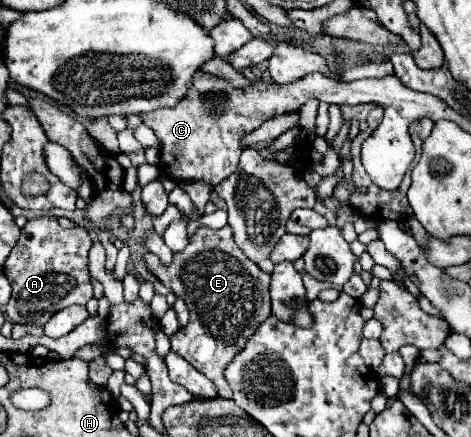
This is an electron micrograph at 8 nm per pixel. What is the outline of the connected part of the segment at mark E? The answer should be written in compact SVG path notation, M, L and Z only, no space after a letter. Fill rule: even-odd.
M230 225L222 229L198 227L194 243L188 245L182 253L176 253L172 263L166 267L152 253L144 255L148 269L174 291L176 297L182 297L190 309L190 321L186 327L180 327L178 333L170 335L172 351L192 363L200 373L204 373L216 387L218 395L232 399L232 389L224 379L224 369L244 349L248 337L256 331L260 321L270 317L270 275L260 271L234 243Z

